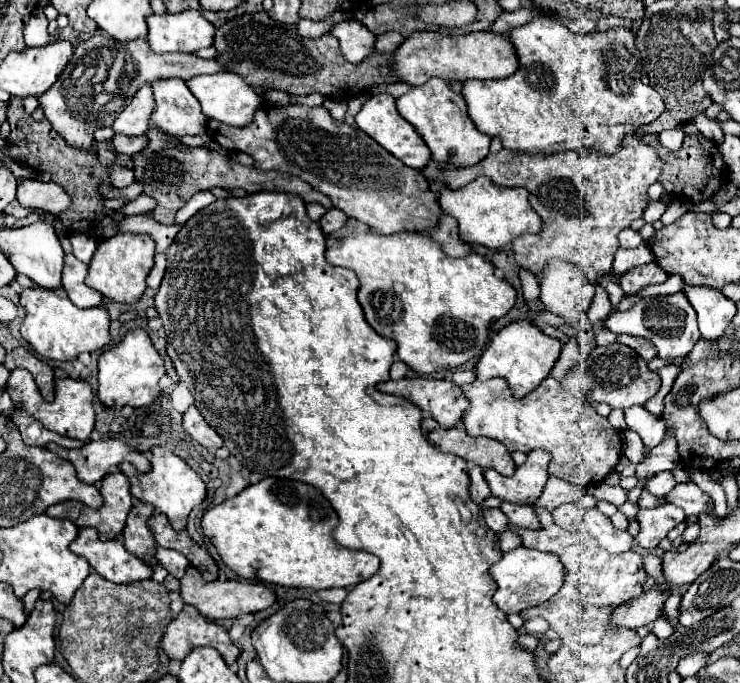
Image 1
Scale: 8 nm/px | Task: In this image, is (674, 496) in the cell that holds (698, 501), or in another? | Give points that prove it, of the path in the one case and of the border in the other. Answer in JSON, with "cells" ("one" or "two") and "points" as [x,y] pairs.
{"cells":"one","points":[[697,497]]}

